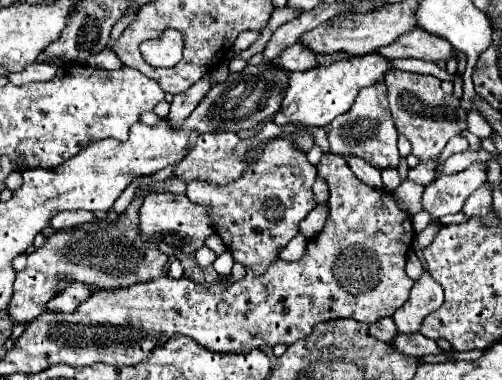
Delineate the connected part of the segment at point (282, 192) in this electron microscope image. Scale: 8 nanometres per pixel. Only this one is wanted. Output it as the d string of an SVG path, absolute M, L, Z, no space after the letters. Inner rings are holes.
M284 138L268 142L264 152L248 166L244 176L226 186L190 182L186 196L196 204L212 206L216 232L230 250L234 262L250 268L256 276L264 274L278 260L280 250L300 232L300 222L316 208L312 184L316 168Z

